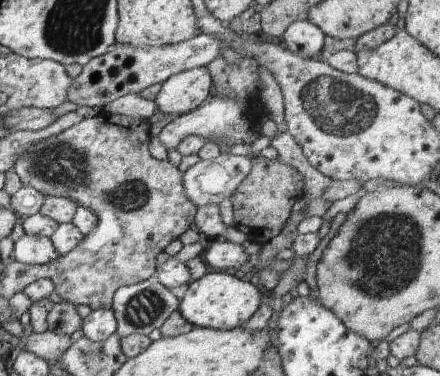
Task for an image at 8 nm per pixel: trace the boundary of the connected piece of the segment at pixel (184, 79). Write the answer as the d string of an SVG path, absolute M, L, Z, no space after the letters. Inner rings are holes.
M197 67L173 74L165 82L160 83L159 87L160 90L154 99L158 110L165 114L182 115L199 108L211 98L209 94L211 94L213 82L211 82L211 76L205 67Z

